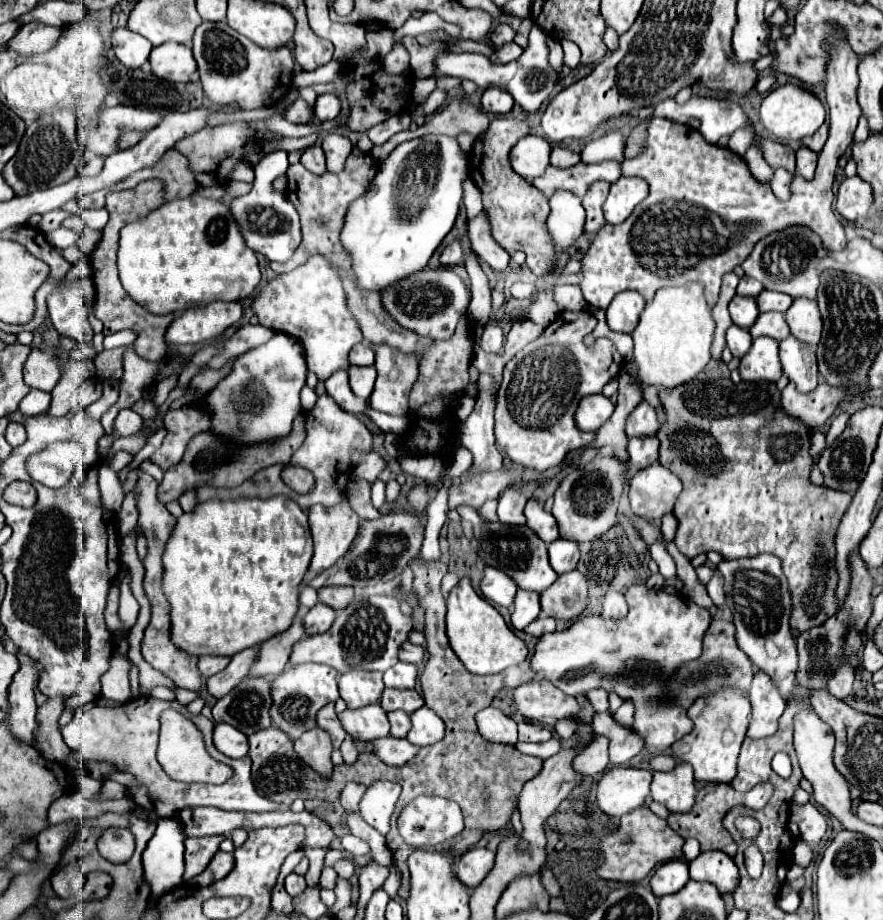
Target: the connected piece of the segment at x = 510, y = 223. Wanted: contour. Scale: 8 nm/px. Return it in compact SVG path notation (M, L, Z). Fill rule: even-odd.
M493 117L487 131L475 139L471 151L473 159L469 161L469 175L483 195L483 211L487 213L493 239L507 253L523 251L527 255L525 265L529 267L529 271L541 277L553 271L553 267L557 265L557 251L553 247L555 243L545 223L549 215L549 203L547 197L533 183L517 175L509 163L511 147L525 135L529 135L527 121L519 121L511 117Z

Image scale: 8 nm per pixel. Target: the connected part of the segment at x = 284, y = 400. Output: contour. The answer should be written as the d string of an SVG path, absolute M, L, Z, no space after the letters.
M277 333L269 343L237 357L231 375L221 379L203 401L209 405L213 431L225 431L233 439L241 439L241 443L289 435L291 423L299 413L299 391L305 385L305 373L301 345L285 333Z

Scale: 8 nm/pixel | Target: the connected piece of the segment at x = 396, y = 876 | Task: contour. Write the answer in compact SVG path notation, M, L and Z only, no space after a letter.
M391 863L391 865L389 865L389 877L385 879L383 889L387 891L387 895L389 895L391 899L397 899L397 891L399 891L399 887L401 887L401 871L397 869L395 863Z

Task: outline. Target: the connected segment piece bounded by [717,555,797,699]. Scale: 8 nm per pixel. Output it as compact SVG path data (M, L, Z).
M759 555L753 559L721 561L717 569L725 577L725 597L737 627L737 645L773 679L781 695L789 699L795 687L797 649L789 627L789 589L781 571L781 561L773 555Z

